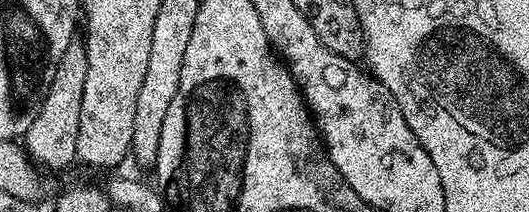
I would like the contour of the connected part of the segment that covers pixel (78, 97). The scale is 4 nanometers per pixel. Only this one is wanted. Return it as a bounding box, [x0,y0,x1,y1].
[22,37,87,171]

